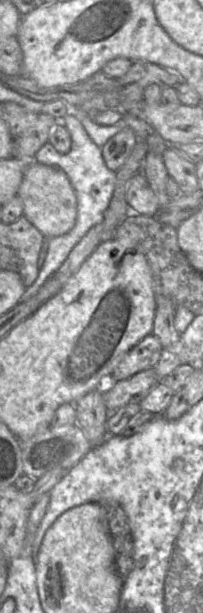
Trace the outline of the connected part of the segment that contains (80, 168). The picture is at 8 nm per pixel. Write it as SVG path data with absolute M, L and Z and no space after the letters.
M70 112L62 119L62 123L69 131L72 139L69 152L66 154L59 153L48 141L37 151L34 161L43 165L59 168L65 172L76 193L77 216L75 224L69 232L50 238L46 258L39 270L39 274L35 281L29 287L26 287L24 293L20 297L20 302L26 301L36 294L48 277L62 265L70 251L87 231L95 224L103 221L104 212L109 206L114 192L116 172L110 170L106 166L101 147L104 146L110 138L124 130L126 127L130 127L139 140L145 140L147 142L149 152L162 155L170 145L149 123L136 115L128 117L125 122L120 120L115 125L104 126L95 123L89 115L78 116L74 112Z

